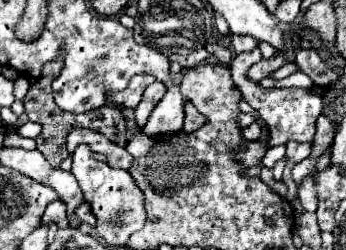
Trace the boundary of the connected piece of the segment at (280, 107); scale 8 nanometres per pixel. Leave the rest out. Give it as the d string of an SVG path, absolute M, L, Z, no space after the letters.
M253 48L249 52L241 52L237 54L231 64L231 76L235 86L239 88L239 92L243 94L243 98L257 110L259 118L269 126L269 140L267 146L277 146L277 144L285 144L289 140L297 140L297 142L311 142L315 136L315 122L323 110L323 100L321 94L309 90L309 88L263 88L257 80L251 80L247 76L247 70L257 64L261 60L261 50Z

